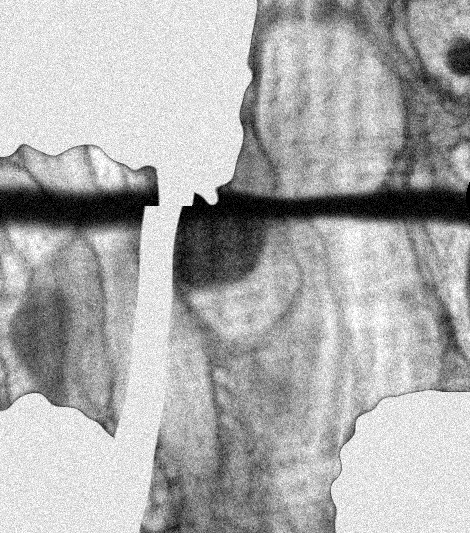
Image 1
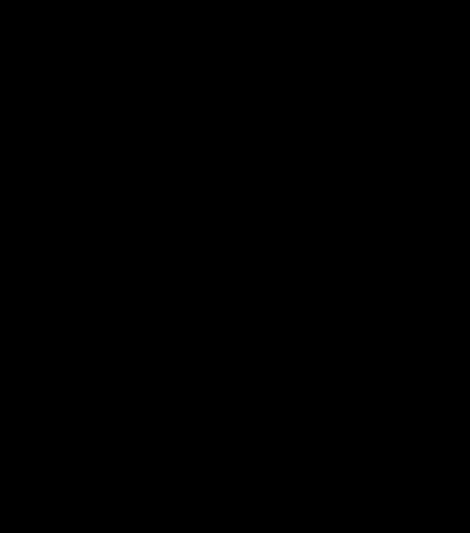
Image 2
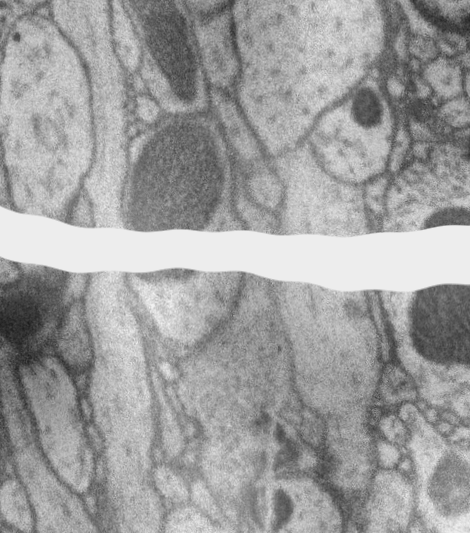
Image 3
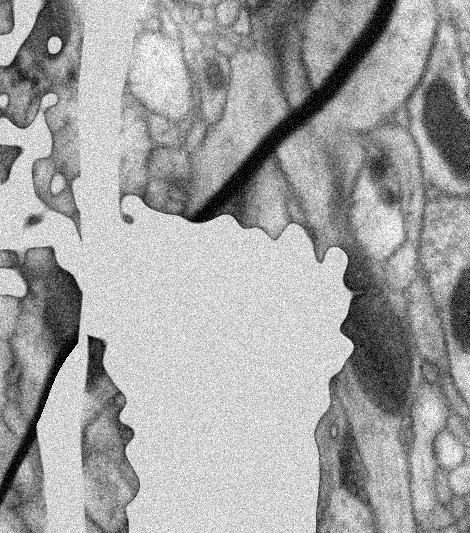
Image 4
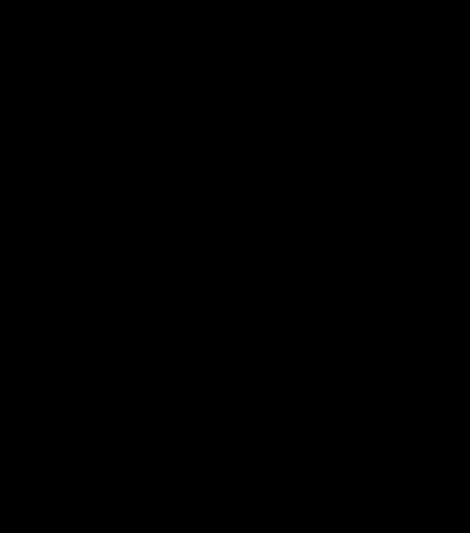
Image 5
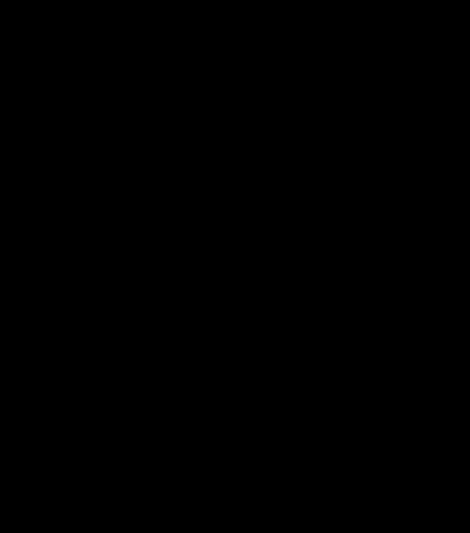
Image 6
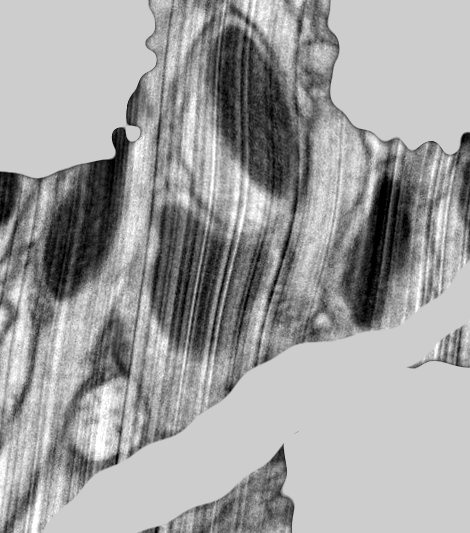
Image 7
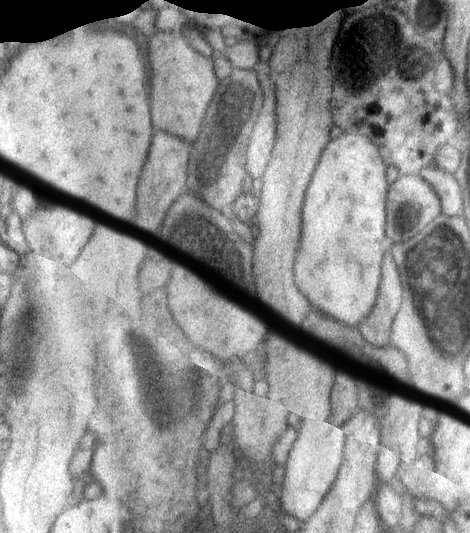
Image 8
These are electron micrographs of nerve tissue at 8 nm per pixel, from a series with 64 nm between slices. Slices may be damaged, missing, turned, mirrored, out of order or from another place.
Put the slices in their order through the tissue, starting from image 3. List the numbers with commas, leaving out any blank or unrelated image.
3, 1, 8, 7, 4

